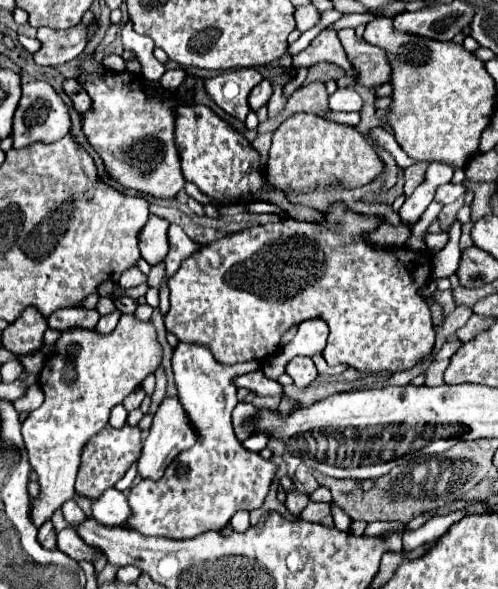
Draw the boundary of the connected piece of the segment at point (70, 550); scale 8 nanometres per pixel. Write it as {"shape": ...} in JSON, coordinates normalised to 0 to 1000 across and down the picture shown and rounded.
{"shape":[[[135,895],[135,898],[127,898],[127,902],[114,905],[114,925],[118,925],[118,932],[122,932],[131,942],[155,949],[157,954],[167,952],[167,949],[187,954],[191,942],[195,942],[195,932],[183,929],[183,925],[175,925],[175,922],[155,908],[155,902],[143,898],[143,895]]]}

